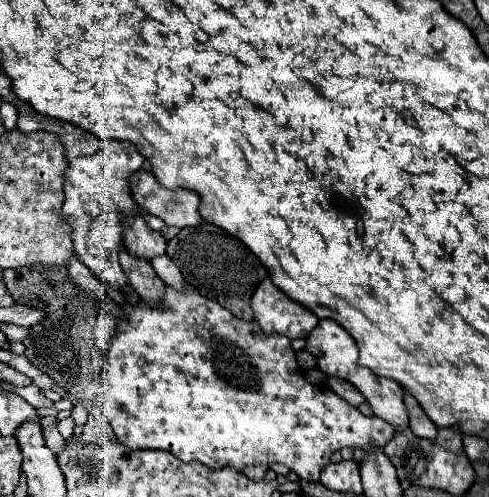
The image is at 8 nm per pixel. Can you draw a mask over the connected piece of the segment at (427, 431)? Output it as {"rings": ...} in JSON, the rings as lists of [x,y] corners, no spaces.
{"rings":[[[404,393],[404,405],[408,409],[408,417],[410,417],[410,429],[416,437],[422,439],[434,439],[438,433],[438,427],[426,417],[426,413],[422,411],[422,407],[416,403],[414,397],[410,397],[410,393]]]}

